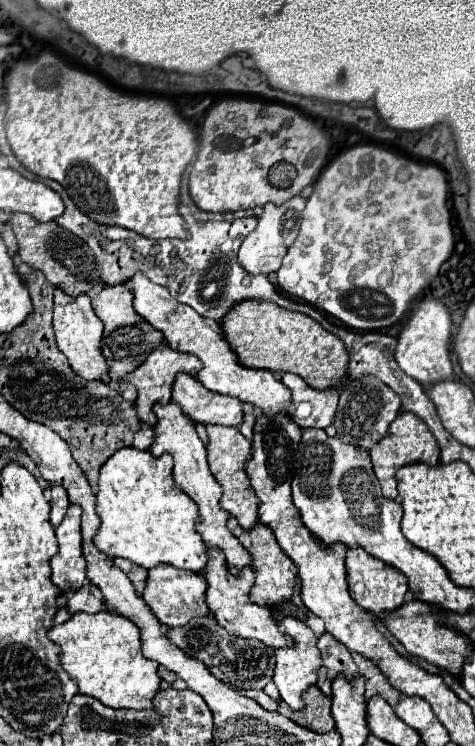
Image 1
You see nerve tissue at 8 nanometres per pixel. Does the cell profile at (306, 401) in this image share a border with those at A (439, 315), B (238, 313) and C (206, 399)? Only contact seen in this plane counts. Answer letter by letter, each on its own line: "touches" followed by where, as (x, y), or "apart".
A: apart
B: touches (307, 383)
C: apart

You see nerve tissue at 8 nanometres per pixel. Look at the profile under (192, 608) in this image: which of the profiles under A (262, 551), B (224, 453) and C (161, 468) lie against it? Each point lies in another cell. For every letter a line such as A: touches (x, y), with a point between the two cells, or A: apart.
A: apart
B: apart
C: touches (176, 567)

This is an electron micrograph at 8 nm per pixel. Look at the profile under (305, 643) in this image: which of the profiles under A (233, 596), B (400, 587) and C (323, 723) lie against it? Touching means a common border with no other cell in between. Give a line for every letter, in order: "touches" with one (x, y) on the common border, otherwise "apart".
A: touches (287, 635)
B: apart
C: touches (301, 699)

